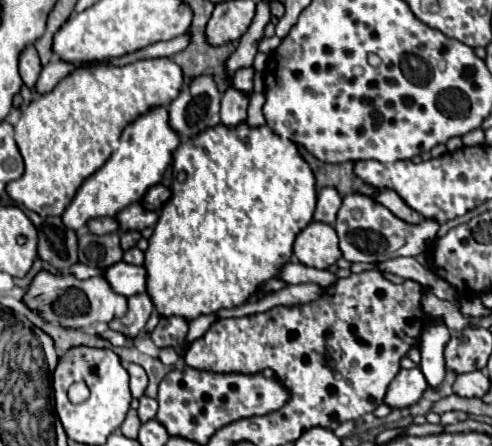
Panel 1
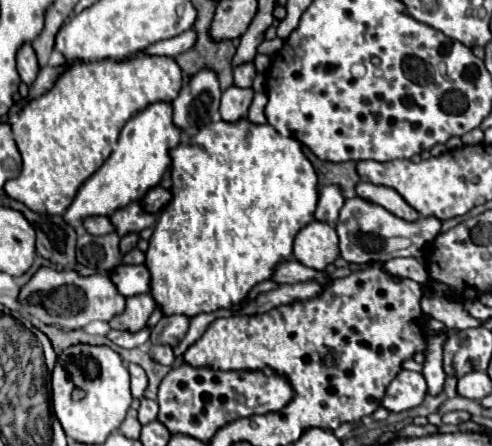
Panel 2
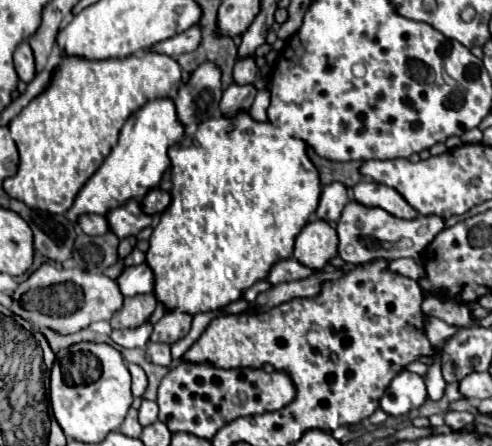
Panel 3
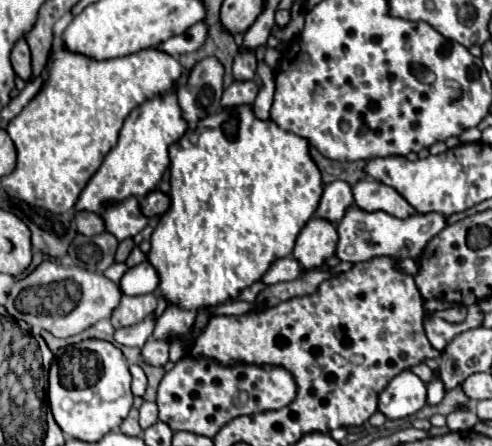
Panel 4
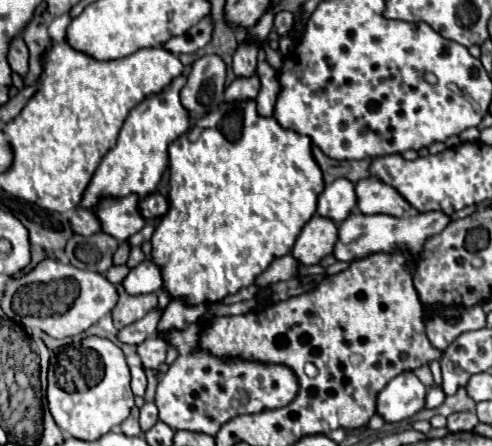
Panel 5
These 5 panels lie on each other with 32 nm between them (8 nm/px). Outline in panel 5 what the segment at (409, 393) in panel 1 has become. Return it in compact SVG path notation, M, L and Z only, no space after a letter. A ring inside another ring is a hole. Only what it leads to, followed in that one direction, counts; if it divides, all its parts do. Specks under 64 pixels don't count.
M402 372L394 380L390 380L376 400L376 414L384 418L384 422L400 422L412 418L416 412L424 408L426 388L416 378L414 372Z

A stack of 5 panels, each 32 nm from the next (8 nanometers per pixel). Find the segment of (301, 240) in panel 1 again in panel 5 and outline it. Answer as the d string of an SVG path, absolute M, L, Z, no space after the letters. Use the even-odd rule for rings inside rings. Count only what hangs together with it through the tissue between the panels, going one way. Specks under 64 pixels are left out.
M316 214L302 228L302 232L292 248L292 256L300 264L306 264L306 266L318 264L320 258L332 254L336 238L338 238L338 228L334 226L334 222L330 218L322 218Z

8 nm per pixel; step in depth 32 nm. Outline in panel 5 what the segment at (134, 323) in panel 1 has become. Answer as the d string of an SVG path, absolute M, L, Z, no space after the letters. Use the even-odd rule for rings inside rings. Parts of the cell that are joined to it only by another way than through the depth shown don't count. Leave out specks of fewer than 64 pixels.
M122 284L116 286L118 292L118 304L112 310L112 318L114 318L114 326L120 330L136 320L140 320L146 312L150 312L152 308L158 306L158 296L156 294L140 294L140 296L132 296L124 290Z

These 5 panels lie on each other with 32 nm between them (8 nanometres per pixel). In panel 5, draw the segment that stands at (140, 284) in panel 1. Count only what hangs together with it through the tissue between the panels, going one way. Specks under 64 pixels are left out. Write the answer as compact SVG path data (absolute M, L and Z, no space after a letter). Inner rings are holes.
M146 258L142 264L130 270L130 274L124 278L124 288L128 294L148 294L158 292L164 284L162 280L162 268L154 264L154 260Z

